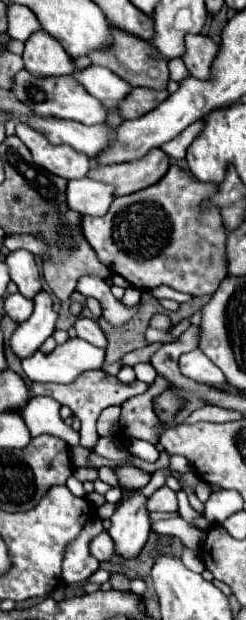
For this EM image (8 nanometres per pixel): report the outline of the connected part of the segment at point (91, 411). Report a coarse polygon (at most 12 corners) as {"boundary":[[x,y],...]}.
{"boundary":[[98,369],[70,385],[32,383],[30,397],[46,395],[80,417],[80,445],[98,441],[102,409],[140,395],[148,383],[130,385]]}

